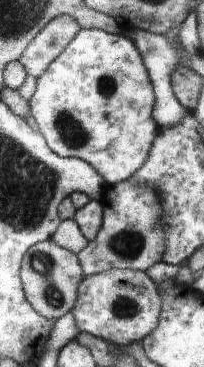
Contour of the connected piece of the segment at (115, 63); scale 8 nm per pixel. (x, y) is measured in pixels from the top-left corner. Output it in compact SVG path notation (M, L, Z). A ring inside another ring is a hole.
M83 28L75 41L51 64L47 73L38 78L38 90L30 102L32 103L32 115L36 119L40 131L48 139L53 151L66 158L81 158L92 163L107 178L109 184L131 180L133 175L147 161L151 147L160 135L161 126L155 123L152 118L152 105L154 102L152 83L143 65L141 54L137 51L137 44L127 35L126 30L121 34L112 34L99 28Z

